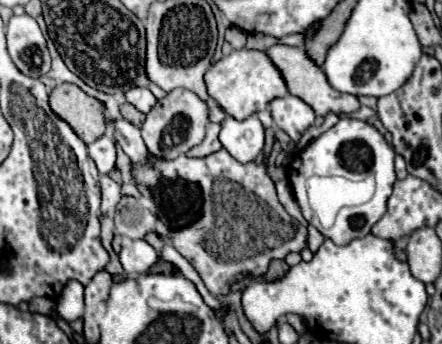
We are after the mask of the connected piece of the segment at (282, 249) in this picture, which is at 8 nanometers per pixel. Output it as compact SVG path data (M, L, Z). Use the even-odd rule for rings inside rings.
M110 121L110 125L114 127L116 141L132 163L156 167L168 179L184 179L200 185L204 197L200 219L186 229L170 231L170 239L176 251L194 265L212 295L226 295L234 281L240 281L246 275L260 277L266 273L272 259L284 259L290 251L300 253L306 247L306 227L296 223L280 205L276 187L272 187L272 179L266 173L264 159L258 163L238 163L224 149L200 159L186 155L158 159L144 145L140 129L130 121Z

